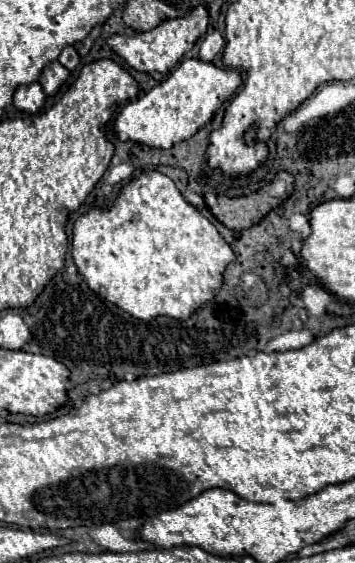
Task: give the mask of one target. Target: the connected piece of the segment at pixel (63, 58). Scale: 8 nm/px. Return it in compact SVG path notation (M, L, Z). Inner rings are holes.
M68 45L62 53L60 53L60 57L58 57L58 61L66 67L66 69L76 69L78 67L78 63L80 63L80 55L78 55L78 51L72 47L72 45Z

